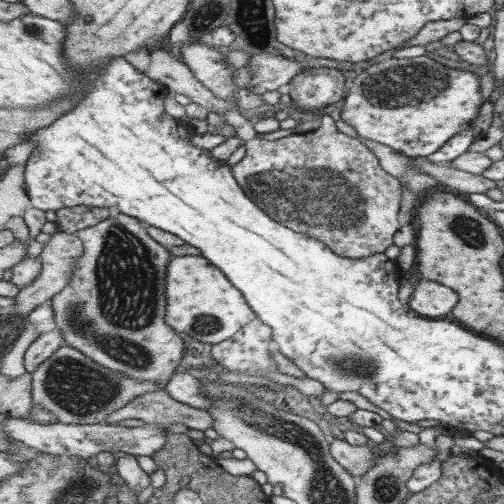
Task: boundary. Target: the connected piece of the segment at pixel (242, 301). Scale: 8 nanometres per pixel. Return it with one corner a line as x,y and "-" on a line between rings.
203,254
174,258
167,282
170,302
167,321
172,328
186,332
195,340
217,345
256,320
256,311
243,290
234,286
232,279

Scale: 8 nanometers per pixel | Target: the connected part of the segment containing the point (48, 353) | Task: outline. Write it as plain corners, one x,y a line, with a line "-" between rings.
50,326
27,350
25,366
30,373
35,373
41,364
49,360
62,348
68,345
63,332
57,326

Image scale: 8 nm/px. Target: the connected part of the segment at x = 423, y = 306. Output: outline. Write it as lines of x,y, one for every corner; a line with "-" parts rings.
422,280
414,287
409,305
412,314
438,318
438,316
451,314
456,302
458,302
458,296
454,290
450,290
438,282

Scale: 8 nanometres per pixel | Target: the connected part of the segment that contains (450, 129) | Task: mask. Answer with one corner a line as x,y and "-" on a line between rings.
427,55
395,59
384,56
356,76
344,98
341,120
356,129
356,134
367,141
380,142
408,158
428,157
443,147
452,136
470,128
485,104
480,83
474,72
454,70
434,61

